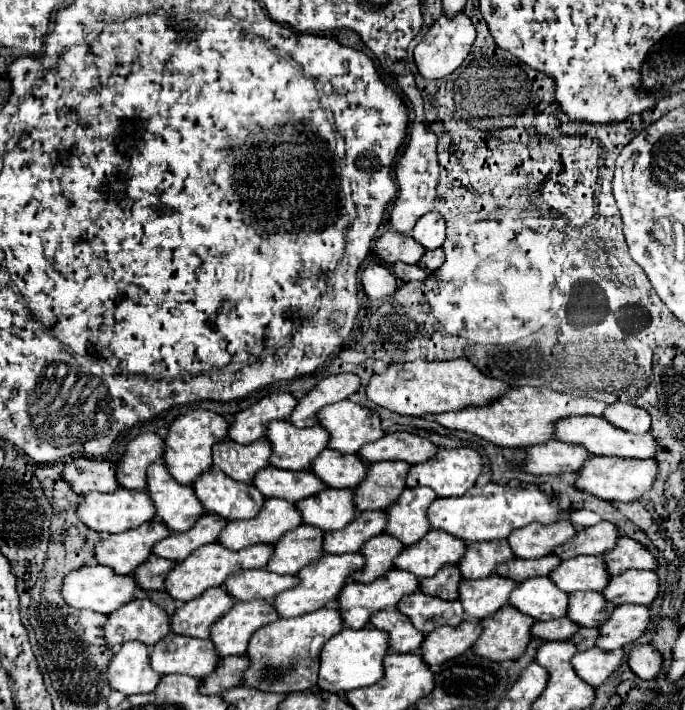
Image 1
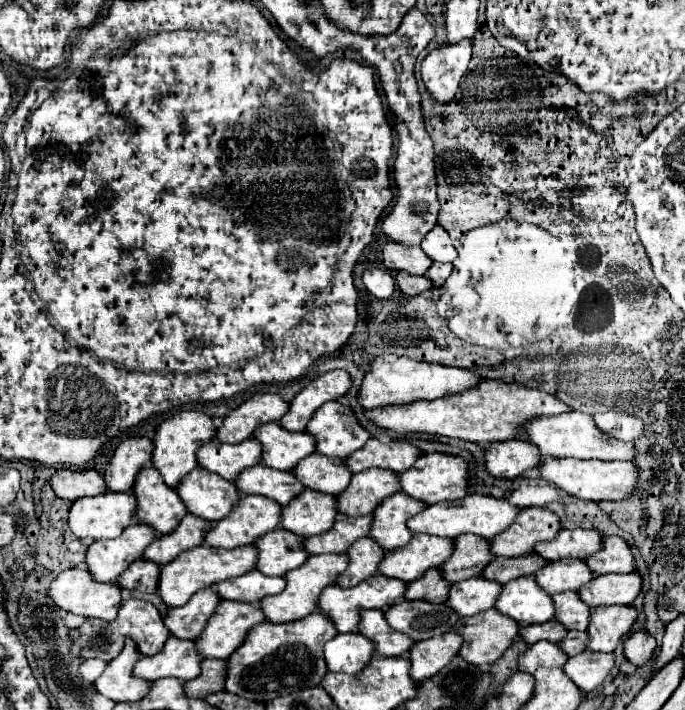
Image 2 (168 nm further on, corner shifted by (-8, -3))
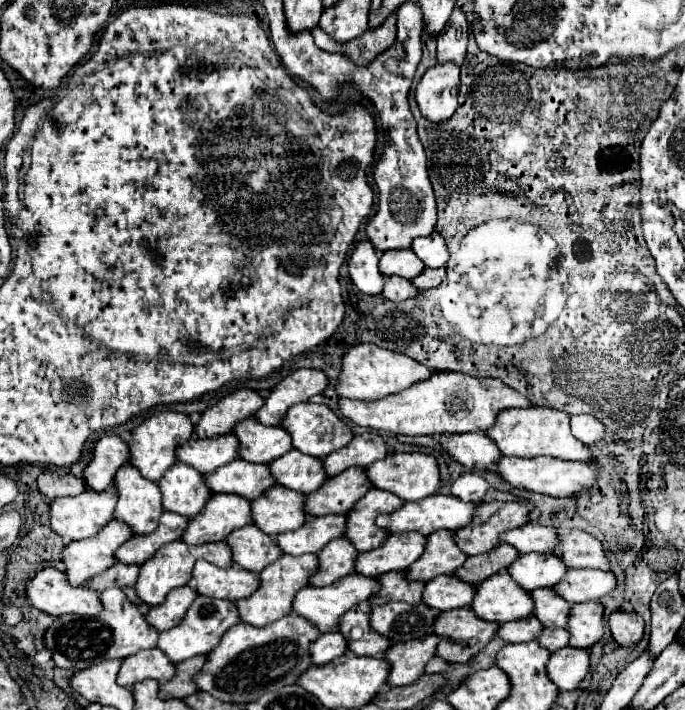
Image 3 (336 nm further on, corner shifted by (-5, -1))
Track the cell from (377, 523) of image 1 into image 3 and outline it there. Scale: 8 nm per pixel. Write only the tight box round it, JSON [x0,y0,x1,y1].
[275,515,347,555]

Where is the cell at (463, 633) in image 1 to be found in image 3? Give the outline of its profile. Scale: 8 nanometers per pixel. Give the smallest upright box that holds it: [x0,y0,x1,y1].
[385,635,441,687]

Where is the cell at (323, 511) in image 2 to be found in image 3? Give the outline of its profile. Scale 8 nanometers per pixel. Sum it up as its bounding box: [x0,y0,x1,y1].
[251,487,307,535]

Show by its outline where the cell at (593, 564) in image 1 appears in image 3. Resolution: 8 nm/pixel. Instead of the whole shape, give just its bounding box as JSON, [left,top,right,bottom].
[507,553,567,591]

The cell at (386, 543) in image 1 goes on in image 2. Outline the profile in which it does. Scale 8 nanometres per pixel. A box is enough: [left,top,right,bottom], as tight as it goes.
[336,537,386,587]

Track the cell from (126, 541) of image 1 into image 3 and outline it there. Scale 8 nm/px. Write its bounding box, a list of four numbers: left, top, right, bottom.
[63,521,133,587]

